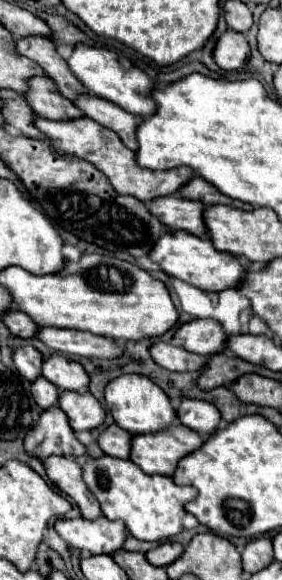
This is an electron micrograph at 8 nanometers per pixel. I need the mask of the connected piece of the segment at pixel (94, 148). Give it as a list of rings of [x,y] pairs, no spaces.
[[[42,116],[34,118],[34,126],[48,138],[50,148],[54,150],[54,154],[62,154],[62,156],[72,156],[72,158],[82,158],[92,162],[100,172],[106,174],[106,178],[110,180],[110,184],[114,186],[114,190],[118,194],[128,194],[134,196],[142,202],[150,202],[158,196],[170,196],[178,190],[178,186],[182,186],[184,182],[188,182],[188,178],[192,176],[190,168],[174,168],[174,170],[146,170],[140,168],[134,162],[134,152],[130,148],[126,148],[118,134],[114,134],[112,130],[106,130],[106,138],[102,134],[102,126],[98,122],[94,122],[92,118],[74,118],[74,120],[46,120]]]

